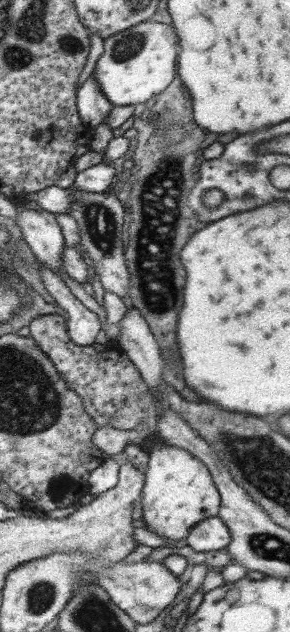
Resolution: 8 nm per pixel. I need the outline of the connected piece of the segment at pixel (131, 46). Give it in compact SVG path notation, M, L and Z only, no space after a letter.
M146 20L105 39L105 51L96 63L94 75L114 106L144 103L171 86L178 76L178 38L173 25Z

